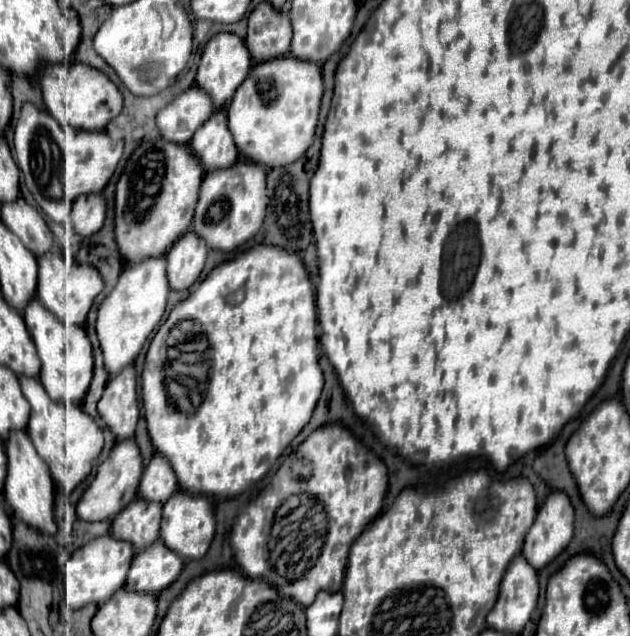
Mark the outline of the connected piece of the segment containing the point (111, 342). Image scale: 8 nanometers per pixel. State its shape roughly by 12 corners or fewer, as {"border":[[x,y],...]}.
{"border":[[165,257],[127,265],[97,307],[105,369],[135,361],[169,295]]}

